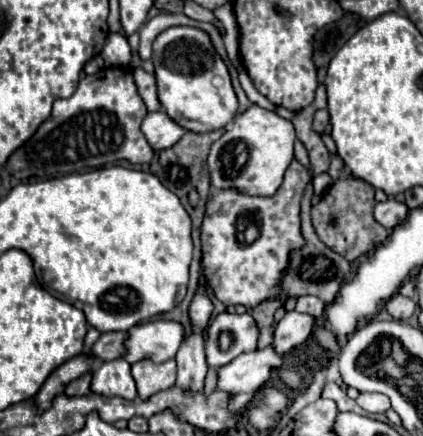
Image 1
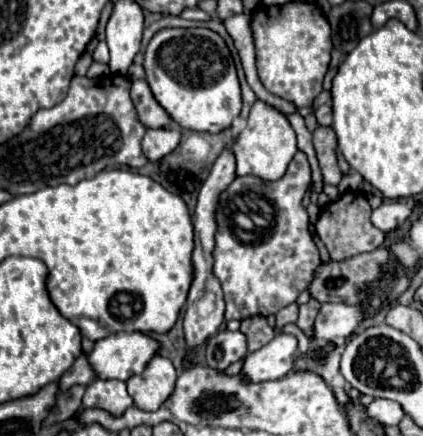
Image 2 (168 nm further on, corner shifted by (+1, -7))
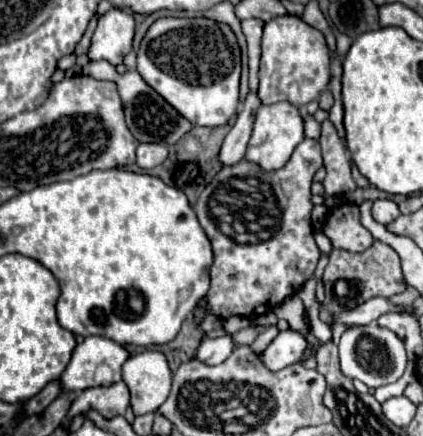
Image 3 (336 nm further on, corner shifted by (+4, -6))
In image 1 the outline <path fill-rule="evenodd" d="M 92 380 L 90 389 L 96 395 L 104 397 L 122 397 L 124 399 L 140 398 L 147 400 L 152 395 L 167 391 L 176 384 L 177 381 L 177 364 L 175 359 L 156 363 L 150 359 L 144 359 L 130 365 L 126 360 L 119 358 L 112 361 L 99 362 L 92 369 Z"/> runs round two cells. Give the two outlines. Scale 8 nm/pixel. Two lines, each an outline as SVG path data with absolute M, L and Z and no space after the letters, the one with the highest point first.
M124 359L99 362L92 369L90 389L104 397L135 399L137 389L131 374L131 365Z
M144 359L131 365L131 374L136 384L137 396L147 400L152 395L167 391L176 384L177 364L175 359L163 363Z

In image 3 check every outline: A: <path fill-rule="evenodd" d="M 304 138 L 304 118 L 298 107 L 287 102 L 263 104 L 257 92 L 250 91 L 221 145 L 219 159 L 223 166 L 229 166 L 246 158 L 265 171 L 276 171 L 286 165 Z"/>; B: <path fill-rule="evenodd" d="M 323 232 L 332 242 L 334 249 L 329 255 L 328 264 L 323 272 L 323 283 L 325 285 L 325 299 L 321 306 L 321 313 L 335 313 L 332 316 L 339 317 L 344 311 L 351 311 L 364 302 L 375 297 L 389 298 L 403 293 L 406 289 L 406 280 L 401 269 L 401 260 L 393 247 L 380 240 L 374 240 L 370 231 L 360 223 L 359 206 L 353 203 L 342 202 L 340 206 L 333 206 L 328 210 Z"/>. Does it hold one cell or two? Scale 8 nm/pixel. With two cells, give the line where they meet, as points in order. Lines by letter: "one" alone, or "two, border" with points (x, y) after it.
A: two, border (262, 103), (255, 112), (252, 130), (244, 154), (245, 157)
B: two, border (375, 240), (364, 250), (358, 252), (334, 248)

